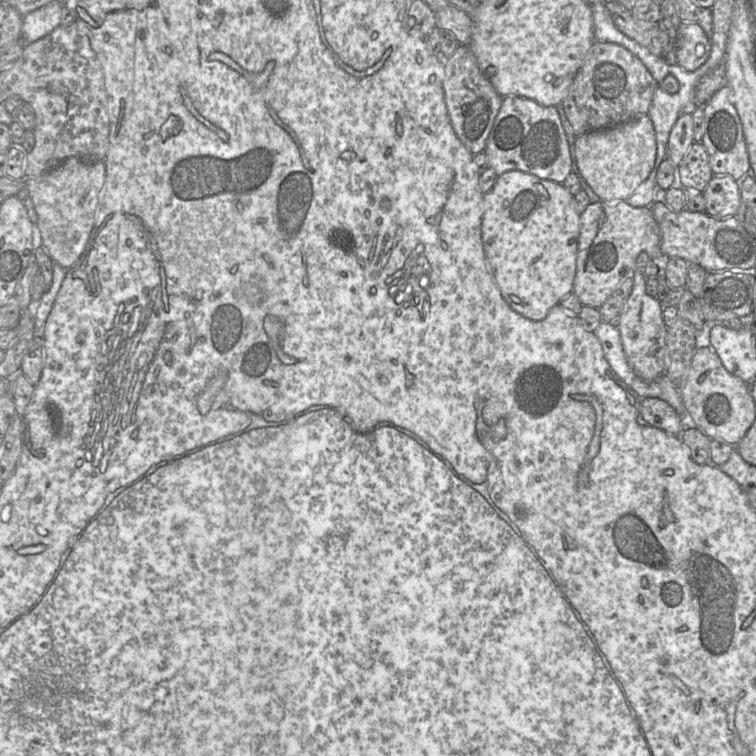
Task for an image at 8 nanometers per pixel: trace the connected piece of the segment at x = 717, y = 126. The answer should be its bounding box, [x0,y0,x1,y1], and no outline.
[701,85,751,181]

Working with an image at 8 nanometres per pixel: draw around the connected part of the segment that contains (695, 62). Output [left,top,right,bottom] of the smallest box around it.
[670,22,711,72]

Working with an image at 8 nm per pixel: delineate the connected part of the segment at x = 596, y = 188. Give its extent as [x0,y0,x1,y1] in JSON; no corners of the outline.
[575,114,656,201]

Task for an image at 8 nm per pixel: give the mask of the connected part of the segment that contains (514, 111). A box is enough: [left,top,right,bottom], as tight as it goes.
[484,97,572,184]

